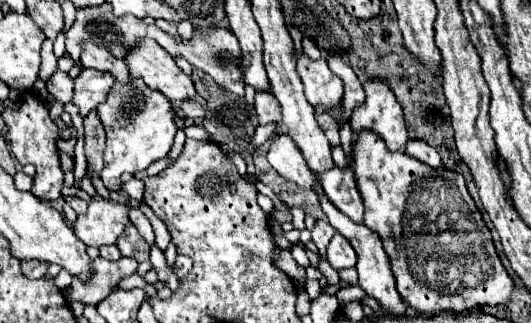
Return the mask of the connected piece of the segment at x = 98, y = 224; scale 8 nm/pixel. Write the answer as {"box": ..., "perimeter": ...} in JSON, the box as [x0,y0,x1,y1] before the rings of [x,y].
{"box":[73,201,129,247],"perimeter":[[[93,201],[85,215],[79,215],[73,231],[85,243],[93,247],[117,243],[117,237],[129,221],[129,207],[117,201]]]}

